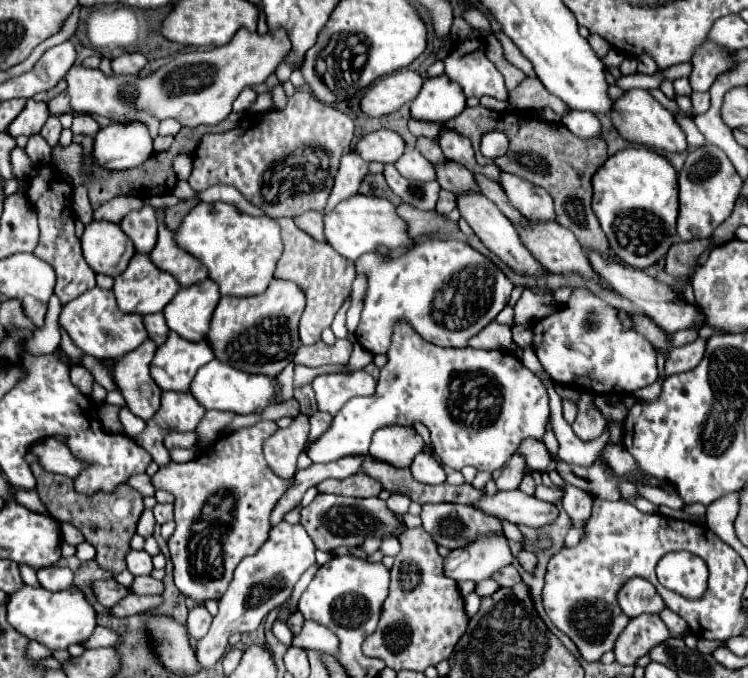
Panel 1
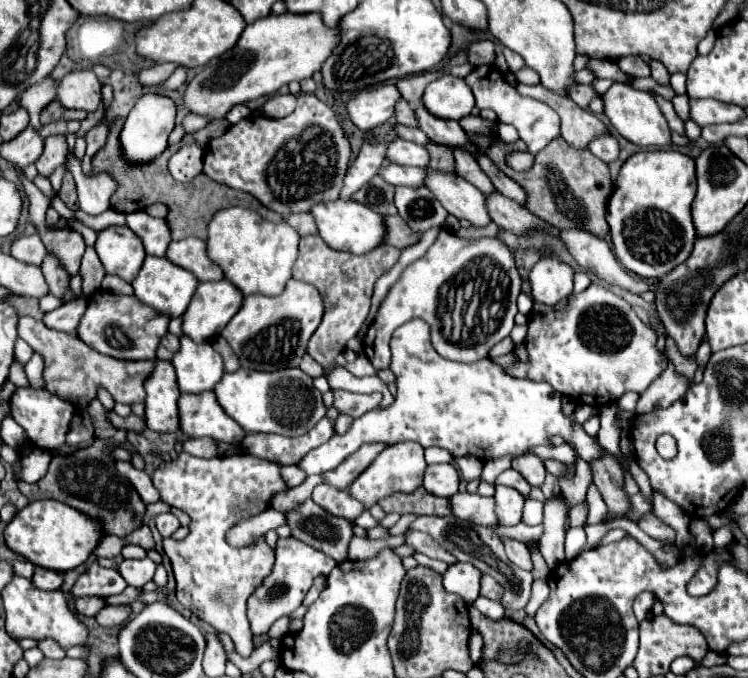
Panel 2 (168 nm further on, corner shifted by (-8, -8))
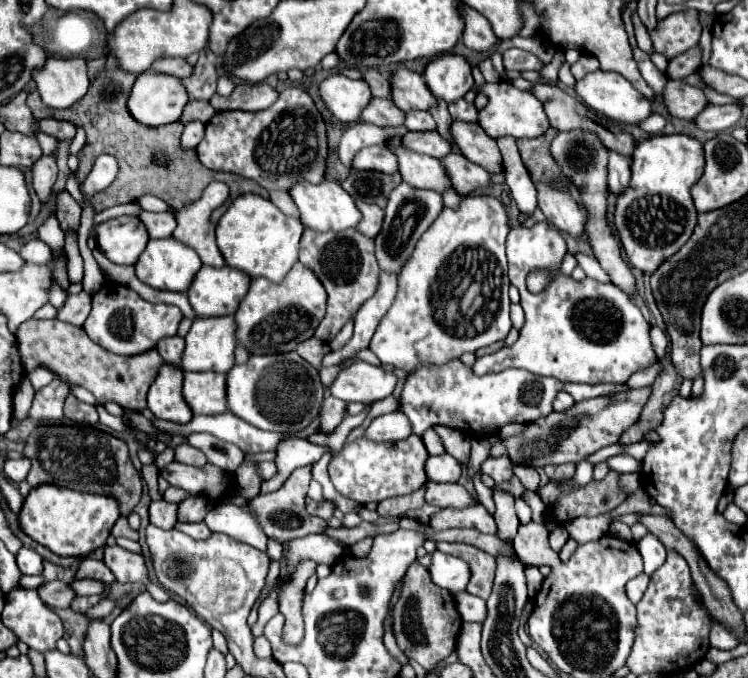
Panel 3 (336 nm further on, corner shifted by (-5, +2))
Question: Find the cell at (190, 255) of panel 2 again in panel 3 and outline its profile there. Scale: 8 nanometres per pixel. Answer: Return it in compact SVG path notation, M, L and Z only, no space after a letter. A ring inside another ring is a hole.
M211 182L199 200L189 202L189 206L183 206L181 210L175 210L177 228L173 236L191 246L203 264L215 268L225 266L225 260L215 244L215 226L211 224L211 212L221 206L227 196L229 190L223 182Z

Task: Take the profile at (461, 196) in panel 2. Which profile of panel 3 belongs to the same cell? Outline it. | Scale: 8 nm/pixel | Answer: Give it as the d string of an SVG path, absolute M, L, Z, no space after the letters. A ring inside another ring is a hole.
M385 144L385 148L389 148L397 156L399 174L411 186L431 188L431 190L439 190L439 192L445 192L451 188L449 178L441 166L441 160L435 160L431 156L425 156L425 154L419 154L413 150L407 150L405 146L393 148L393 146Z

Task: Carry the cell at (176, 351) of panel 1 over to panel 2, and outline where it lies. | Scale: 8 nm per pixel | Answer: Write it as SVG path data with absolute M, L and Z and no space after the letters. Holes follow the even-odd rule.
M180 336L180 350L174 354L172 364L182 394L212 390L224 374L220 354L208 342L196 344L188 336Z

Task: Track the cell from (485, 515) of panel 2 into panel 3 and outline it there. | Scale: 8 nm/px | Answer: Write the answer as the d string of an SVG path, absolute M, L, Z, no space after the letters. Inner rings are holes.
M425 482L425 502L437 508L463 508L469 506L473 496L461 484L439 484L439 482Z

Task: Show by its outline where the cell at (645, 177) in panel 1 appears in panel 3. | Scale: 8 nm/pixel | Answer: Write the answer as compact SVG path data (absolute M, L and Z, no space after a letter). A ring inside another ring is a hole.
M663 134L637 144L631 160L633 176L627 192L617 198L615 210L615 228L631 266L653 274L691 238L697 224L691 186L701 178L703 166L703 144L691 136Z

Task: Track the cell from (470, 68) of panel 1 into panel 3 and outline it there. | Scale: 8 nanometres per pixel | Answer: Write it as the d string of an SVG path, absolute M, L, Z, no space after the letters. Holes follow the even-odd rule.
M507 82L485 84L483 92L487 94L489 102L487 102L485 108L479 110L479 126L493 140L499 140L503 136L535 138L535 136L543 134L543 130L549 128L549 122L547 122L547 118L543 114L543 104L531 92L521 92L513 84L507 84Z

